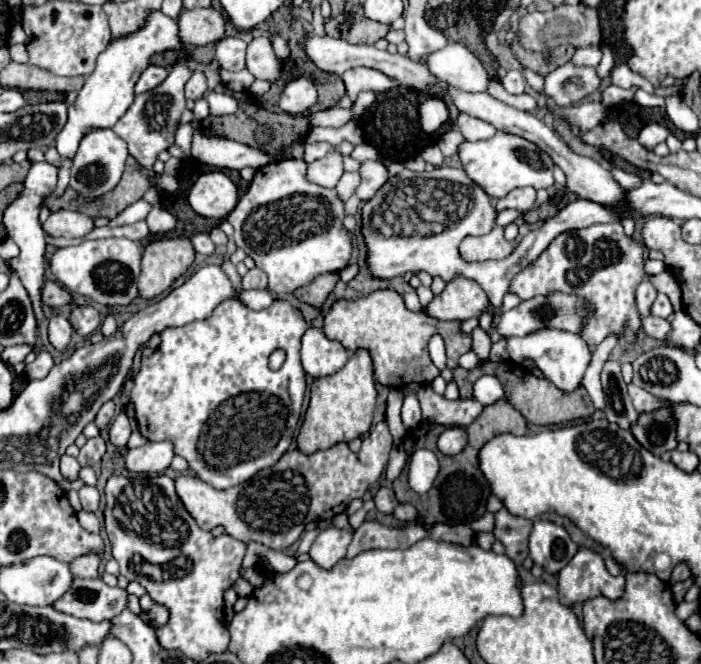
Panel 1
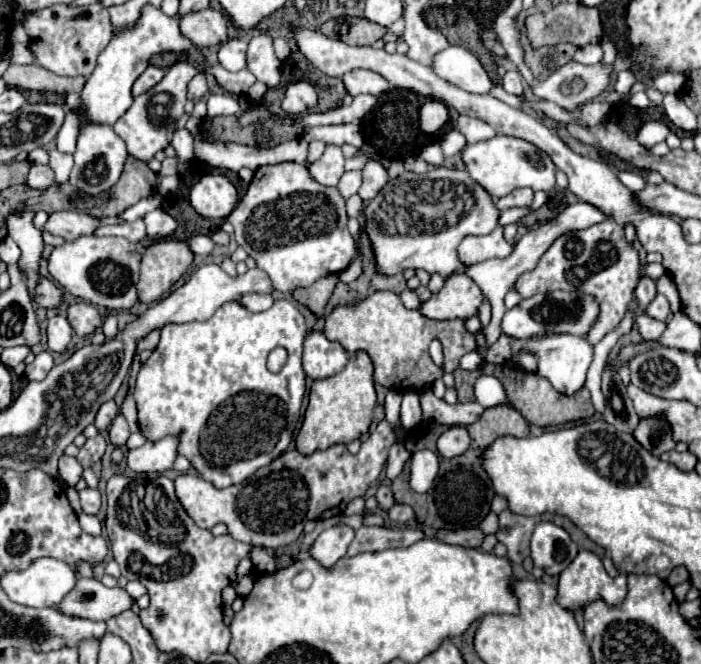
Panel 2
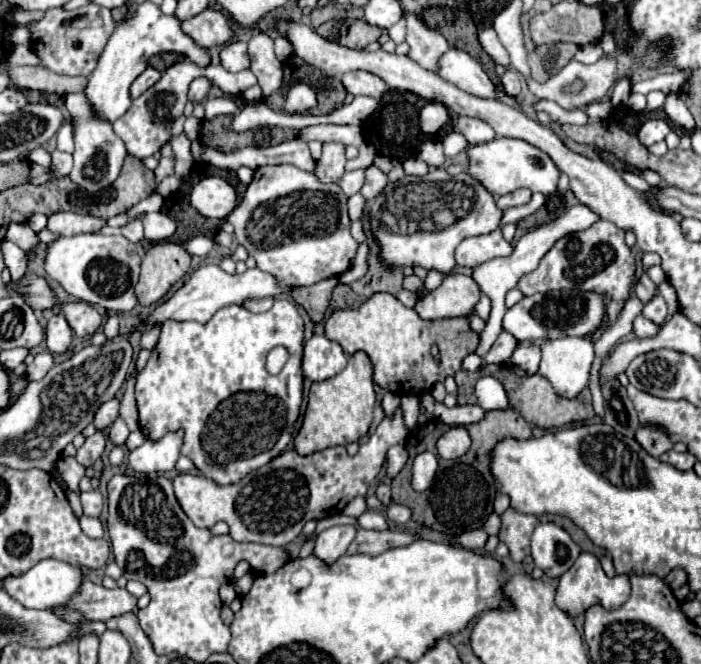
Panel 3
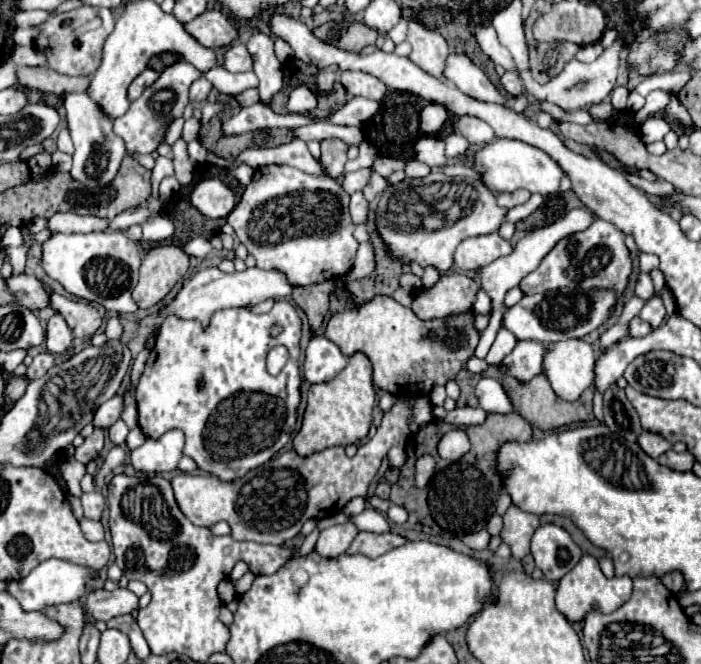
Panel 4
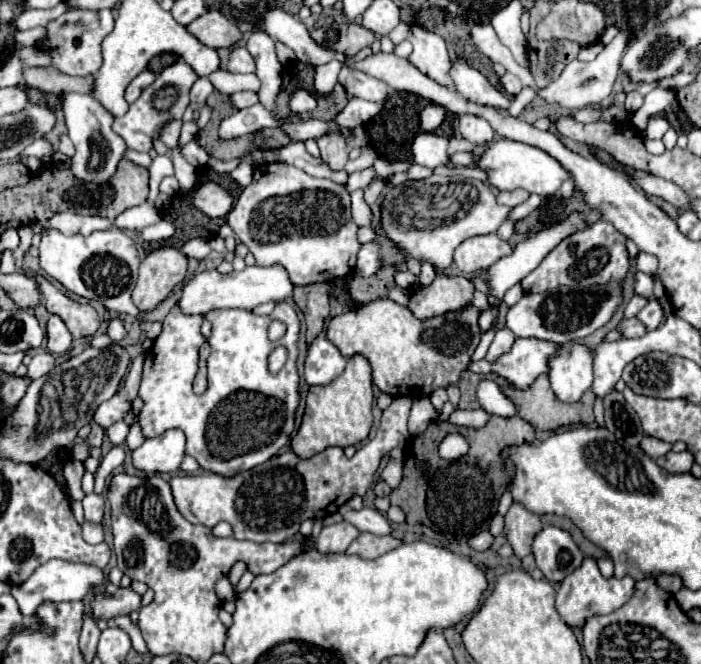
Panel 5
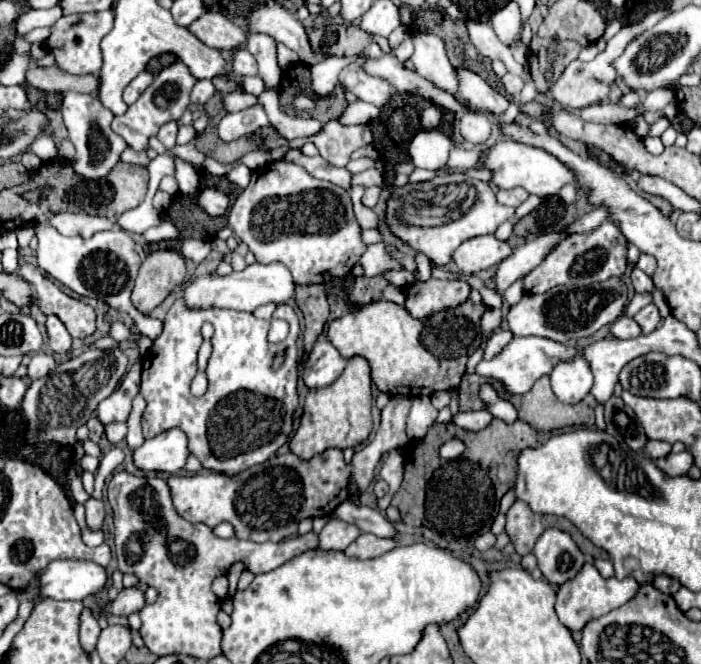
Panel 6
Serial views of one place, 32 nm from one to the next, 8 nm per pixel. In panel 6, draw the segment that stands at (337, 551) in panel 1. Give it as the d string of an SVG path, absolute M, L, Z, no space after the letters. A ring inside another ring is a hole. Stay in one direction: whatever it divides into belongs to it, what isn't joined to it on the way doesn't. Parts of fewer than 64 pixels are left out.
M330 520L320 532L320 548L322 550L344 550L350 546L358 536L360 528L342 520Z

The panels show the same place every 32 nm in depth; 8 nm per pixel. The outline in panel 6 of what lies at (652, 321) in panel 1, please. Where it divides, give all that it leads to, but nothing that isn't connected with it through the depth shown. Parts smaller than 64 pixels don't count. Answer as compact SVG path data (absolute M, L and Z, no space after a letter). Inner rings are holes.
M622 316L622 318L618 318L614 324L610 324L610 332L608 332L608 336L612 336L612 338L636 338L636 336L640 336L640 326L632 320L632 318L628 318L628 316Z

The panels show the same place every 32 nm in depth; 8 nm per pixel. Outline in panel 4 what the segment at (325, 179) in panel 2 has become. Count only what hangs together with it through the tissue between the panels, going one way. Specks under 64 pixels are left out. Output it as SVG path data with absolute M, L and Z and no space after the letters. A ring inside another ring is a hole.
M336 138L330 140L322 140L320 142L320 150L322 150L322 166L328 170L328 174L332 178L338 178L344 172L344 164L346 164L346 152L348 152L348 144Z

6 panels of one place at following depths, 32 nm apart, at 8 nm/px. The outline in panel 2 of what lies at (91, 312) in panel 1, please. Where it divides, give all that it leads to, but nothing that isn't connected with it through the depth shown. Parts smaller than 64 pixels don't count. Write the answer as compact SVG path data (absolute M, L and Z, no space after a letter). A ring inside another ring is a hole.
M80 302L80 304L70 304L68 310L68 322L74 328L74 332L78 336L90 336L94 334L94 330L102 324L102 318L98 314L98 310L88 304L88 302Z

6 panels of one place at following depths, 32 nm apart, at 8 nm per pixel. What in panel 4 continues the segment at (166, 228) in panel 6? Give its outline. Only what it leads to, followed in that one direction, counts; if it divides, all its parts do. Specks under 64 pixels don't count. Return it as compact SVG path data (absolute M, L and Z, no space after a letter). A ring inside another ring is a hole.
M156 216L152 218L148 224L142 226L142 240L152 240L152 242L160 242L166 240L174 234L173 222L164 216Z

